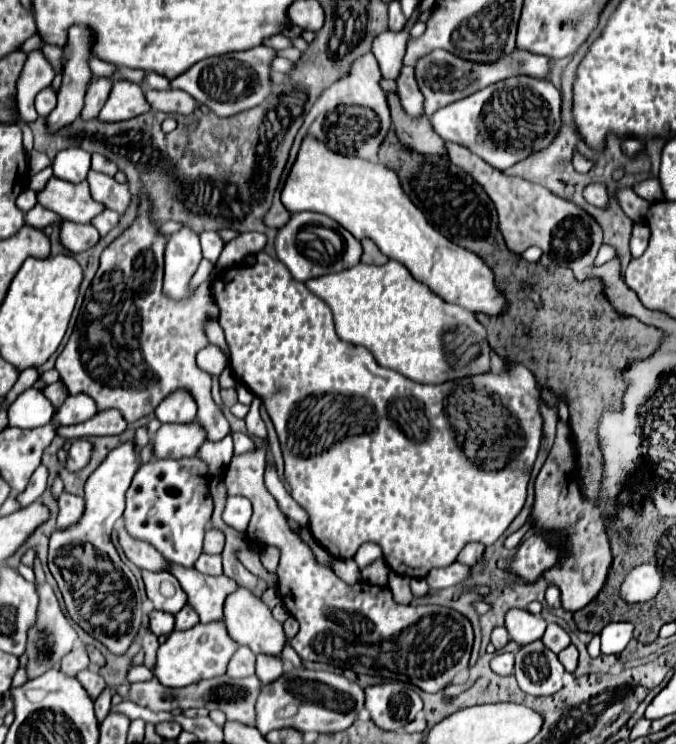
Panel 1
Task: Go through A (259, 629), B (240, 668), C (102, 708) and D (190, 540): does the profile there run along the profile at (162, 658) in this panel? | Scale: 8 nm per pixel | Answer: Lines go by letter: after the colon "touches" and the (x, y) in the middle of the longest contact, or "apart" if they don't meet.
A: touches (229, 634)
B: touches (229, 659)
C: apart
D: apart

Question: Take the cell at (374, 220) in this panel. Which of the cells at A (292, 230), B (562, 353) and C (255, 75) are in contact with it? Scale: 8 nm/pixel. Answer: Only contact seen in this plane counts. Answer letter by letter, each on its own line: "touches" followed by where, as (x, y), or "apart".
A: touches (330, 218)
B: touches (450, 240)
C: apart

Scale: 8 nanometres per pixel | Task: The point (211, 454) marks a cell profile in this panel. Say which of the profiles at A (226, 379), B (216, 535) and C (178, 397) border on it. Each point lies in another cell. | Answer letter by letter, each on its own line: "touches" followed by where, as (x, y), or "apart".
A: apart
B: apart
C: apart

